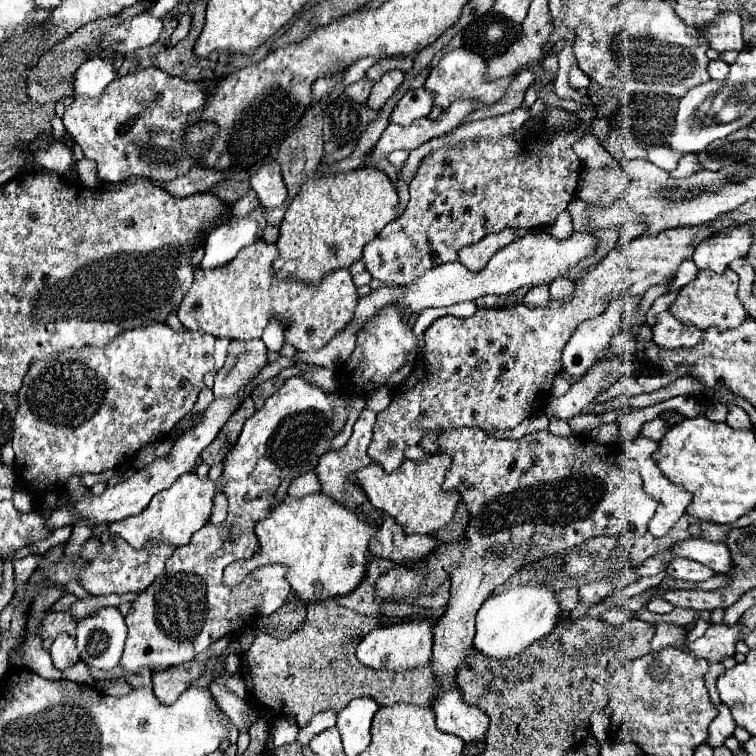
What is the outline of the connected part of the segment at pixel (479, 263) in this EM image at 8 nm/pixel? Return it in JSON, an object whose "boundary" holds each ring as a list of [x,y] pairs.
{"boundary":[[[503,230],[497,234],[489,234],[487,238],[479,240],[477,244],[469,244],[463,250],[459,250],[459,262],[469,270],[469,272],[481,272],[487,262],[493,258],[497,250],[503,246],[511,244],[515,240],[513,230]]]}

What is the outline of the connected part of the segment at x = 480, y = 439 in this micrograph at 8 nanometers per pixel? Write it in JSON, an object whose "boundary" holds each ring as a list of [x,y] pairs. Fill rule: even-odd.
{"boundary":[[[457,428],[445,430],[439,436],[441,452],[451,458],[451,466],[445,474],[443,490],[457,492],[461,502],[469,512],[469,524],[465,528],[465,546],[461,558],[451,570],[451,600],[443,618],[435,624],[435,646],[433,646],[433,668],[439,680],[439,696],[433,702],[433,712],[437,716],[437,728],[447,734],[459,736],[463,742],[485,740],[489,718],[475,706],[461,702],[461,694],[453,688],[455,670],[463,664],[469,650],[473,648],[475,636],[475,616],[483,600],[503,584],[521,566],[535,560],[543,560],[551,554],[565,552],[593,536],[617,536],[631,532],[633,538],[641,538],[647,532],[647,524],[655,514],[657,502],[649,498],[641,488],[641,478],[635,472],[615,468],[615,456],[611,456],[609,446],[597,444],[589,438],[577,436],[553,436],[547,430],[527,434],[521,440],[497,440],[479,428]]]}

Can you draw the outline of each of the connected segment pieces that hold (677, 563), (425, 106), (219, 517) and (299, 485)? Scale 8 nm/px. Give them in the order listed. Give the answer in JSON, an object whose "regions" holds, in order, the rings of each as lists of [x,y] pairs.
{"regions":[[[[673,560],[669,566],[667,566],[667,572],[669,576],[673,578],[681,578],[681,580],[691,580],[691,582],[703,582],[703,580],[709,580],[713,578],[717,572],[713,572],[709,566],[703,566],[701,562],[691,562],[691,560]]],[[[425,88],[409,90],[403,96],[403,100],[399,100],[399,104],[395,106],[389,122],[399,124],[399,126],[411,126],[411,122],[415,122],[419,118],[427,118],[431,108],[433,108],[431,92],[427,92]]],[[[223,493],[217,494],[215,498],[215,506],[213,506],[213,512],[211,512],[211,524],[219,524],[227,518],[227,498]]],[[[311,470],[311,472],[307,472],[307,474],[303,474],[303,476],[299,476],[299,478],[295,478],[293,482],[291,482],[291,486],[289,486],[289,496],[309,496],[311,492],[319,492],[321,490],[321,484],[319,484],[319,480],[317,480],[317,474],[315,474],[315,470]]]]}

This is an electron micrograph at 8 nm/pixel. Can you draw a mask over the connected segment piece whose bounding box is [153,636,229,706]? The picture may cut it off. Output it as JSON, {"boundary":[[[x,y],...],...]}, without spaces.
{"boundary":[[[229,636],[213,642],[203,654],[197,654],[191,662],[183,662],[179,666],[173,666],[169,668],[167,672],[159,672],[153,676],[153,692],[155,692],[155,698],[169,706],[173,702],[177,702],[177,698],[191,686],[193,680],[201,678],[201,674],[205,672],[205,664],[209,658],[213,656],[219,656],[223,654],[223,650],[227,648],[229,644]]]}

